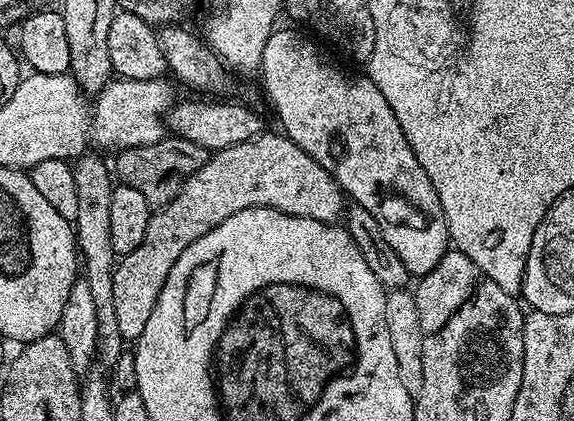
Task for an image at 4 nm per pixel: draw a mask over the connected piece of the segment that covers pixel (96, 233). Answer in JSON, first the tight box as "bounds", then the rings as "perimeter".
{"bounds":[72,152,124,368],"perimeter":[[[87,152],[73,163],[74,175],[76,176],[77,211],[76,220],[72,223],[74,227],[74,240],[78,243],[80,255],[80,270],[88,280],[88,289],[92,292],[92,300],[96,304],[96,324],[98,325],[98,350],[97,357],[106,368],[114,367],[117,360],[124,351],[124,339],[120,332],[120,324],[116,324],[116,304],[112,284],[114,283],[114,267],[116,255],[112,248],[112,227],[110,227],[110,205],[112,204],[112,192],[116,182],[112,177],[112,170],[106,167],[106,162],[94,152]]]}

